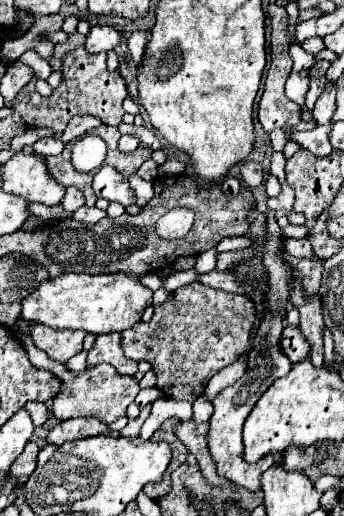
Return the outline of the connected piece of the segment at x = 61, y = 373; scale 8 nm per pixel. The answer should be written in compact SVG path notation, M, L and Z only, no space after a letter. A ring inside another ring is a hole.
M18 334L18 338L22 340L30 362L36 368L46 368L48 372L56 374L56 378L62 382L60 392L52 400L52 414L58 420L68 420L68 418L78 418L78 416L96 416L104 424L110 424L126 414L126 408L134 402L136 394L140 392L140 386L132 376L120 376L120 374L116 374L116 370L112 370L112 366L96 366L96 370L70 372L70 370L66 370L64 364L48 358L42 350L36 350L36 346L32 346L32 338L28 334Z

